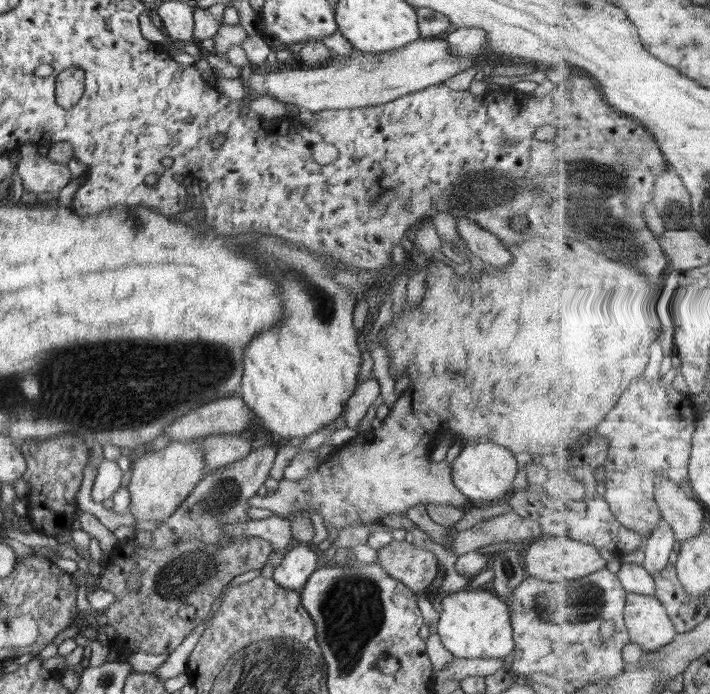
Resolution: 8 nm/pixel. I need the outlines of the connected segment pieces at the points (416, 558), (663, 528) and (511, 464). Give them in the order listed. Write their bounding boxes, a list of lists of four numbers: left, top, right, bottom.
[[376,539,438,593],[643,519,680,574],[451,440,518,504]]

